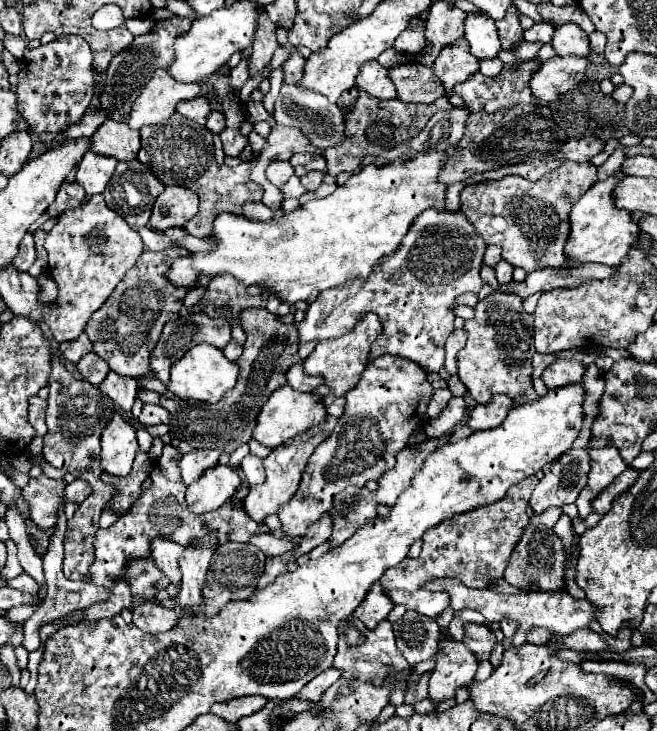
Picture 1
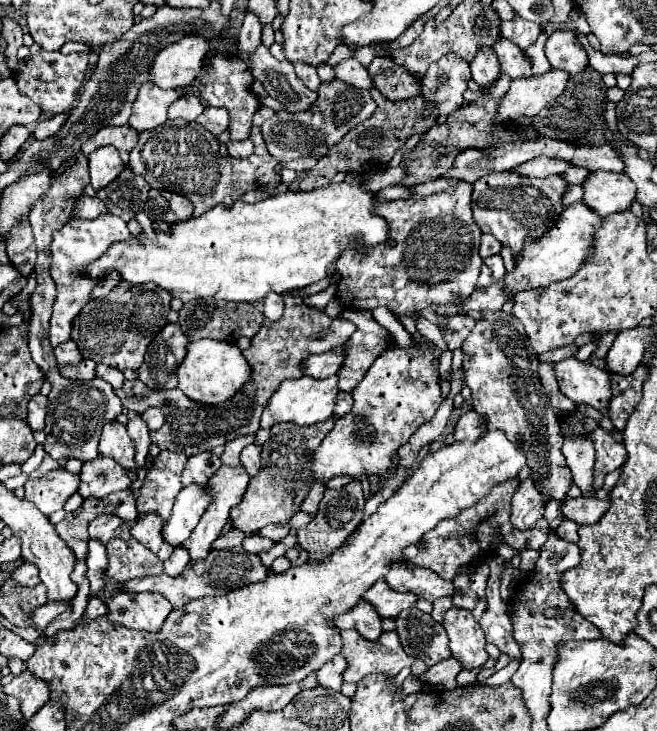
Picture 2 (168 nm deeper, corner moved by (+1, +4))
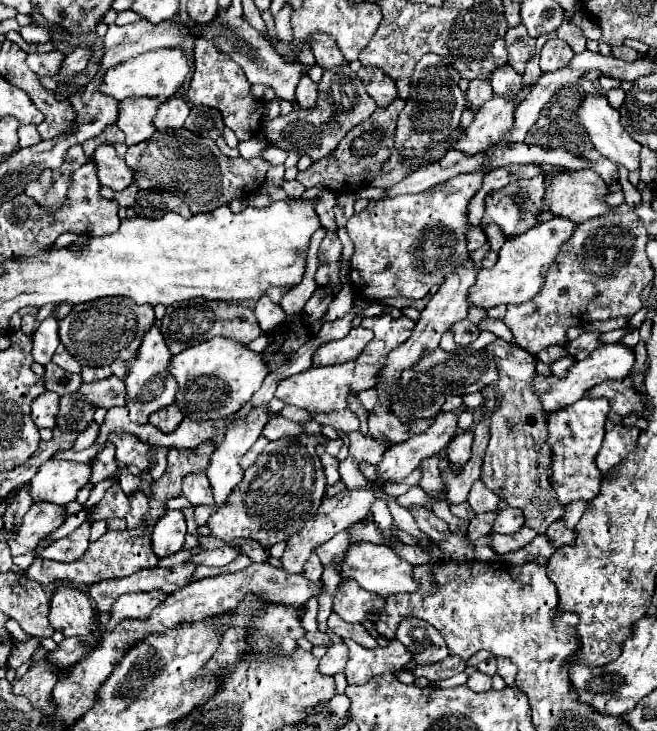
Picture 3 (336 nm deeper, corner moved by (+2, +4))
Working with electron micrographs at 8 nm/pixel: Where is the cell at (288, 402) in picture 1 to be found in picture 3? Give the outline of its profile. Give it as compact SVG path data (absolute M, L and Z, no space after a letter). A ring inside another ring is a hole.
M344 362L340 366L322 366L322 368L308 368L296 376L290 376L278 384L276 398L282 400L284 404L296 406L306 410L308 414L328 414L332 410L342 410L346 408L346 398L350 394L350 382L352 382L352 372L354 372L356 362Z

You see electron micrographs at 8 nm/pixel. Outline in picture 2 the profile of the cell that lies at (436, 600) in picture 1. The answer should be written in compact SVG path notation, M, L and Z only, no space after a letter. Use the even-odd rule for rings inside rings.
M379 580L363 594L363 600L367 600L381 618L391 618L397 616L401 610L413 608L417 596L395 592L385 584L385 580Z

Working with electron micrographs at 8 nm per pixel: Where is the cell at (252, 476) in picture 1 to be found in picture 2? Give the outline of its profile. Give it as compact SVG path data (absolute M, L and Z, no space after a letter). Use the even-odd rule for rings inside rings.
M249 444L241 452L241 464L245 466L249 476L255 476L259 472L259 454L261 454L261 446L257 444Z

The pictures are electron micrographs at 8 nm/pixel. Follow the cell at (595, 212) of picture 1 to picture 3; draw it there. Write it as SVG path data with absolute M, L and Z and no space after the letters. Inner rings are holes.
M554 216L554 218L546 220L546 222L542 222L540 226L528 230L520 238L508 240L500 248L498 262L490 270L482 268L478 272L476 284L468 292L468 300L472 304L484 308L484 310L488 310L492 306L498 306L498 304L528 302L530 298L534 298L544 288L548 268L554 264L556 256L560 254L562 244L566 244L570 240L570 236L574 234L576 228L578 228L576 222L572 222L572 220L564 218L564 216Z

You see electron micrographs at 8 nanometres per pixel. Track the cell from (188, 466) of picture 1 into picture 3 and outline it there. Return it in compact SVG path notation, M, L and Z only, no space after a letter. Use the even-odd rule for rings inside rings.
M194 472L194 474L186 474L184 482L182 482L182 494L190 500L192 506L198 504L208 504L212 502L212 492L208 486L208 478L204 472Z

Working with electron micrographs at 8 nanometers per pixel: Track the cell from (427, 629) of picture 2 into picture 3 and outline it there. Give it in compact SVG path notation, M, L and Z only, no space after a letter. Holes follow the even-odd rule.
M404 618L398 626L396 638L408 650L412 650L412 656L418 662L418 666L436 664L448 656L448 646L446 646L442 634L426 620Z

